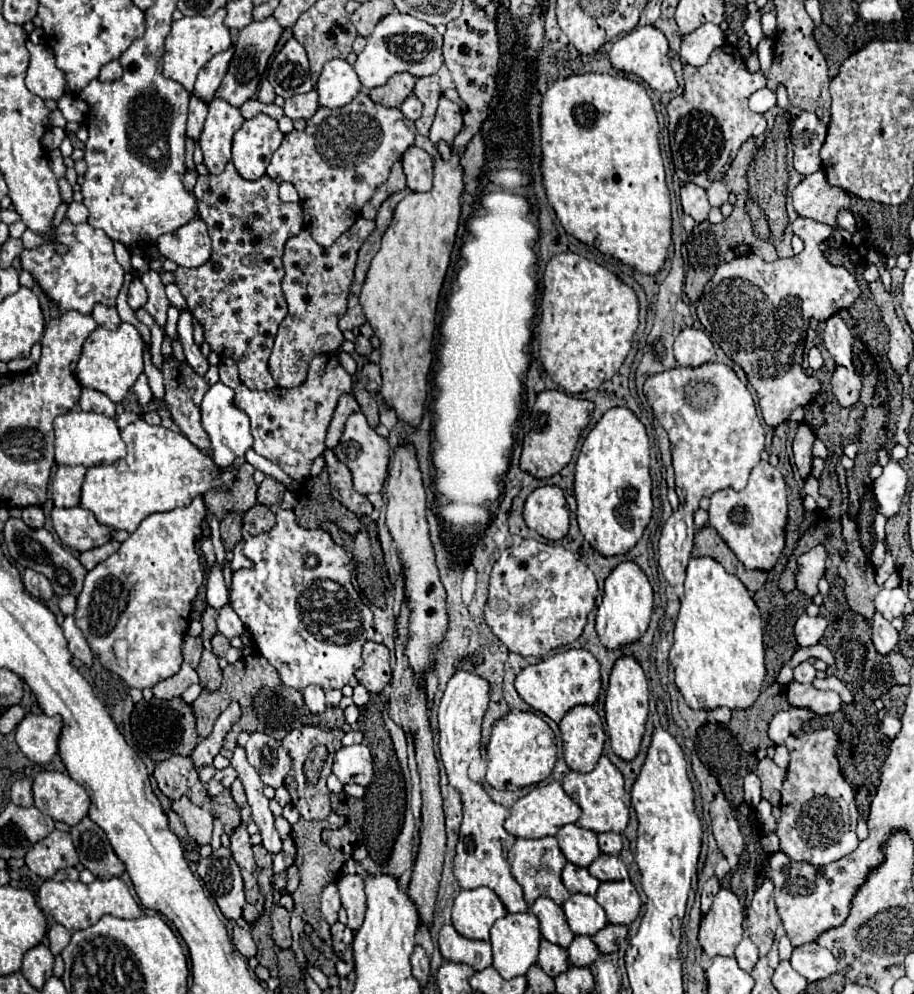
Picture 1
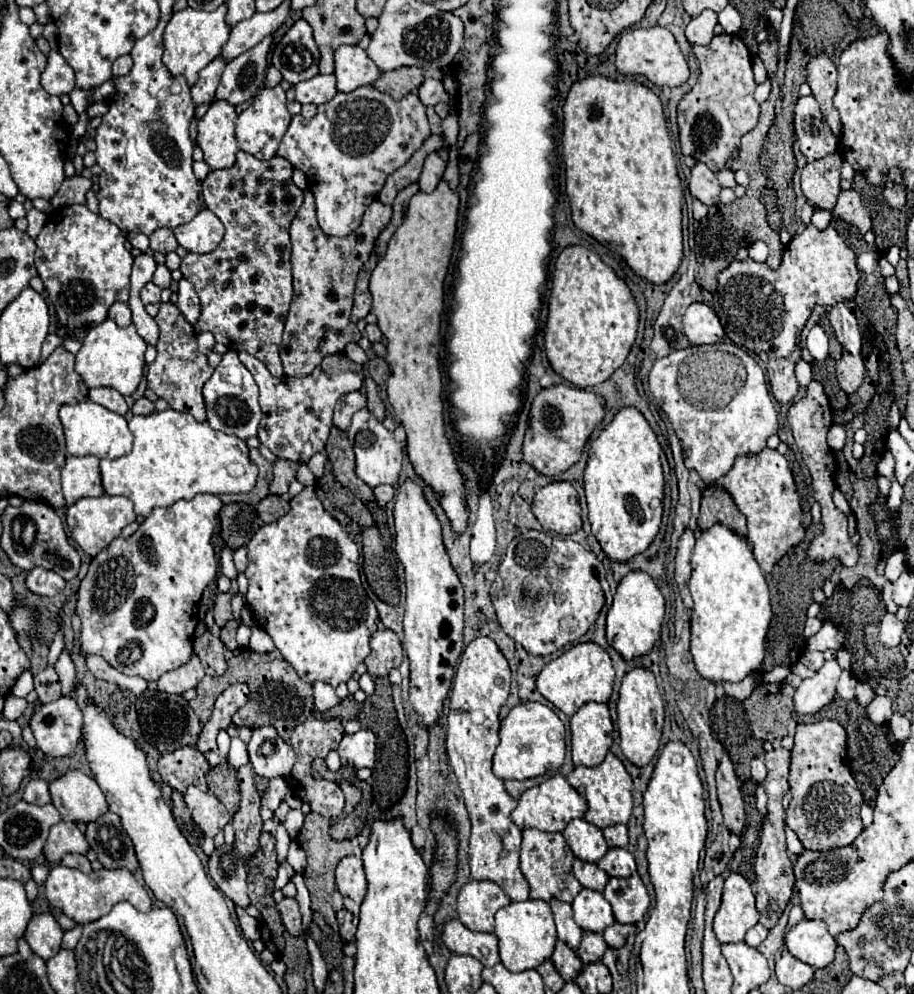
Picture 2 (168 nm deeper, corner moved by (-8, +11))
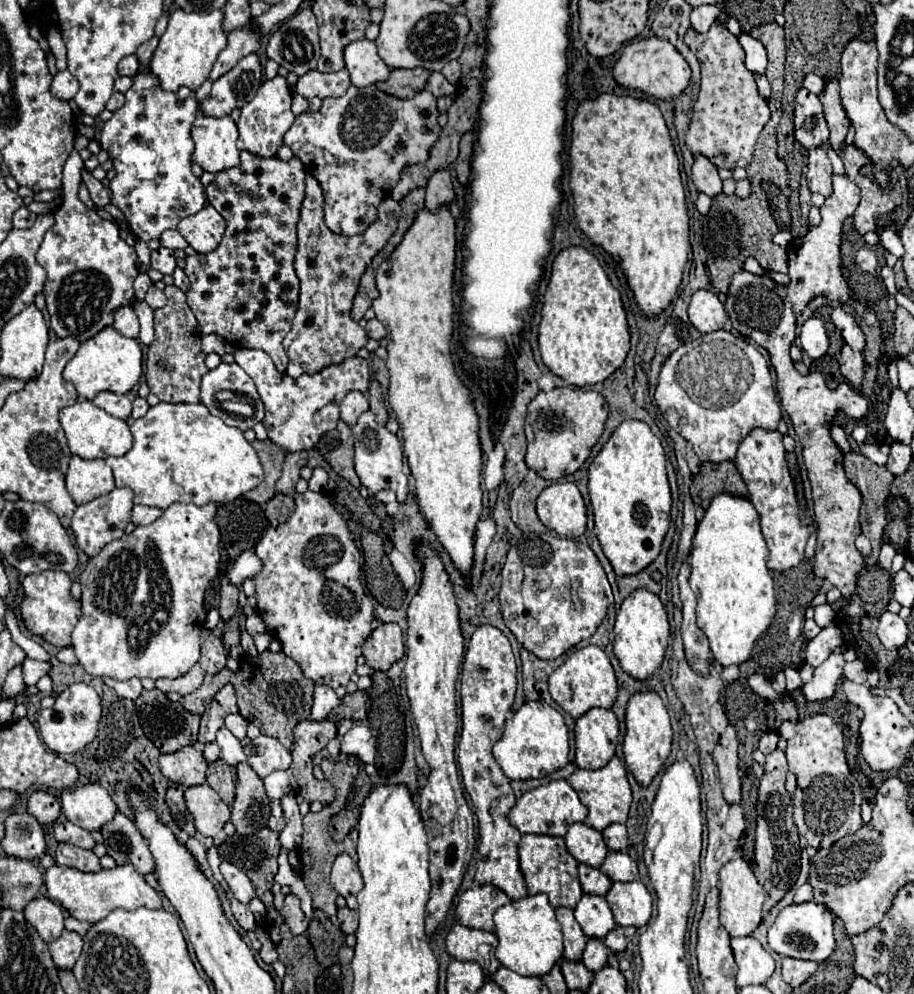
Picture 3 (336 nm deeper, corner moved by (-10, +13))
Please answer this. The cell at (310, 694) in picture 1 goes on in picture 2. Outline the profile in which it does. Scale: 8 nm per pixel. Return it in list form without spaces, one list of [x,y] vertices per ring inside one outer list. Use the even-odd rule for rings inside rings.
[[[316,681],[312,683],[312,689],[314,689],[314,709],[316,711],[328,711],[330,707],[340,703],[340,699],[336,697],[334,689],[328,683]]]

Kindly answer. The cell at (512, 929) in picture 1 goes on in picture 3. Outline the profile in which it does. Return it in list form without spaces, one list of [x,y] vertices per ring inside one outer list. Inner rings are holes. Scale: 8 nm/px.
[[[546,893],[526,895],[524,899],[510,901],[494,913],[496,925],[496,959],[500,965],[524,977],[542,977],[546,975],[558,959],[562,959],[562,927],[556,921],[556,913],[548,903]]]

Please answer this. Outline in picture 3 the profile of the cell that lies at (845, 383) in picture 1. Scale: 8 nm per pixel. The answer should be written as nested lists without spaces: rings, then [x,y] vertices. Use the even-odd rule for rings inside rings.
[[[844,345],[842,353],[838,357],[838,363],[840,363],[840,371],[848,379],[848,383],[852,387],[860,387],[862,379],[864,379],[864,359],[862,359],[862,353],[854,353],[848,345]]]

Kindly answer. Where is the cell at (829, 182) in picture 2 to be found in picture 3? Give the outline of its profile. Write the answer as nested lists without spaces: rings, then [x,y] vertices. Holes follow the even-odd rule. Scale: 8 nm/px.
[[[822,147],[810,149],[808,151],[808,173],[806,173],[810,191],[830,197],[830,193],[832,193],[832,179],[830,177],[832,177],[832,165],[830,165],[826,151]]]

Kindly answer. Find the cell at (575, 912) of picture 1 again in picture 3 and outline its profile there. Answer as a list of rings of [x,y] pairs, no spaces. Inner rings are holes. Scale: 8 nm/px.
[[[582,895],[574,909],[574,917],[580,923],[586,937],[604,939],[604,935],[616,927],[606,899],[598,895]]]

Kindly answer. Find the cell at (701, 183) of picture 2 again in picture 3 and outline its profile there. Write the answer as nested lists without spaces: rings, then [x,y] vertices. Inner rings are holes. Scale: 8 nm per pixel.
[[[696,155],[694,157],[694,165],[692,165],[692,183],[696,185],[696,189],[700,193],[706,193],[710,197],[722,193],[722,179],[718,177],[718,169],[716,165],[704,157],[704,155]]]

